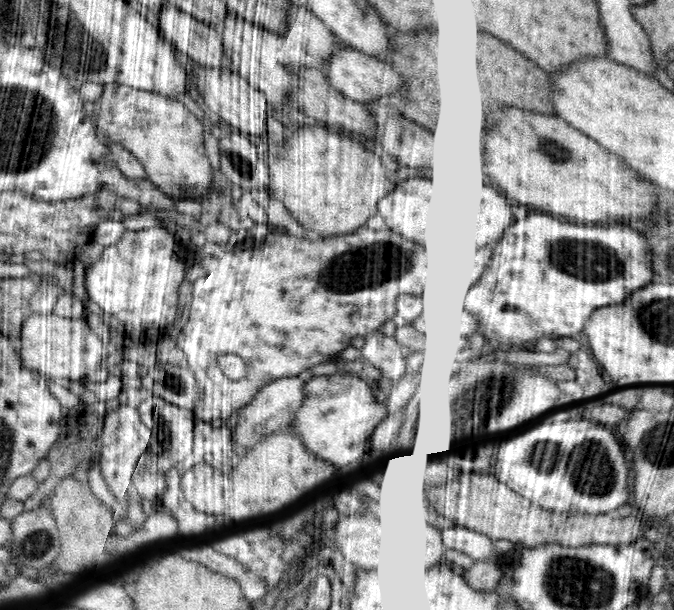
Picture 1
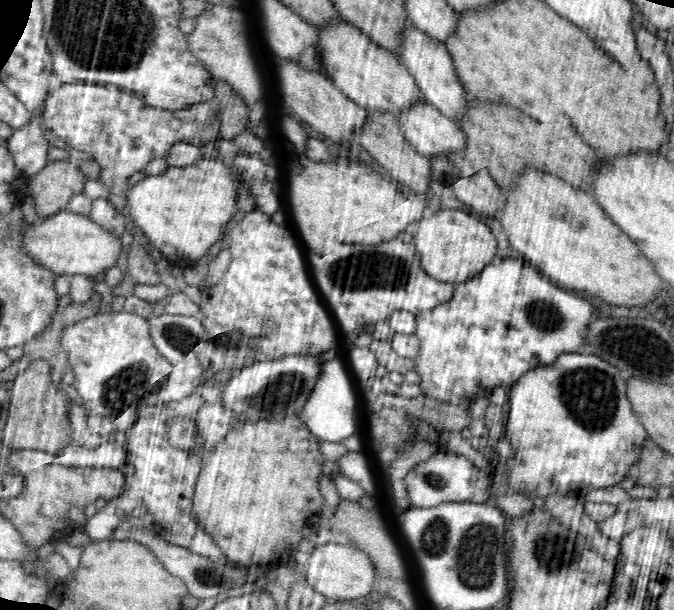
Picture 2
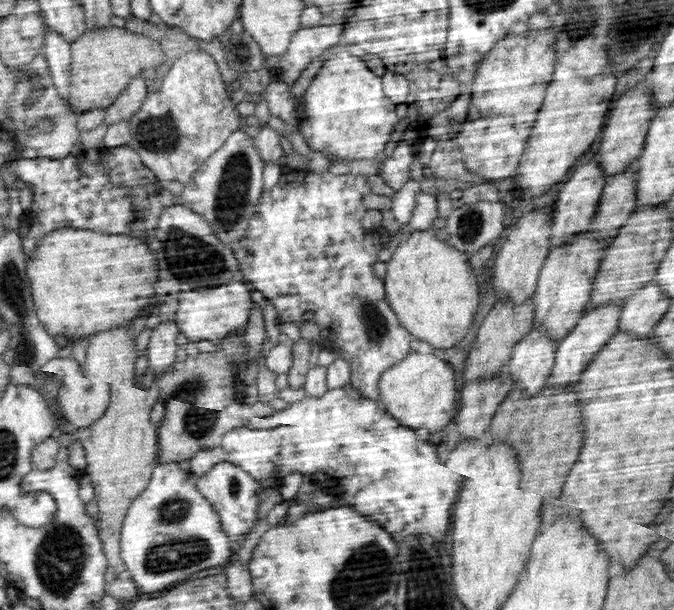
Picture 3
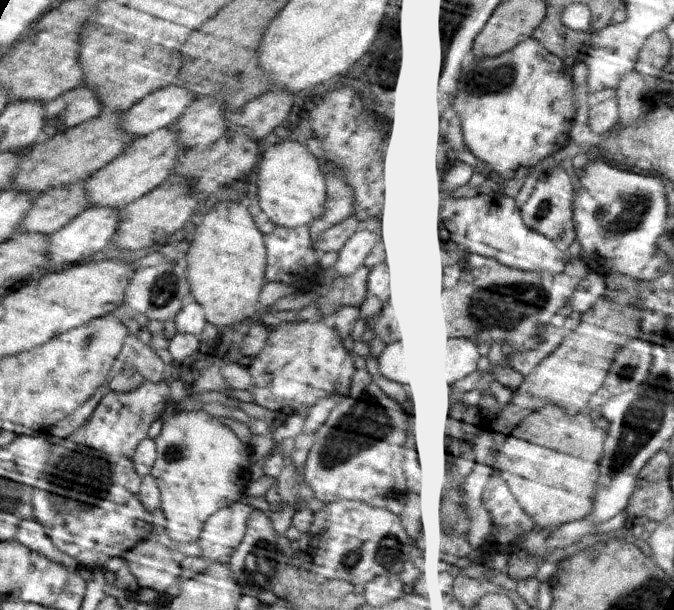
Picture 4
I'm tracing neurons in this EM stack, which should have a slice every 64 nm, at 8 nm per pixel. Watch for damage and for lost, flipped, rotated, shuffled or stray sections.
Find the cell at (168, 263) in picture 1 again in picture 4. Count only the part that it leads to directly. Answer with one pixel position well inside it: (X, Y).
(199, 455)

